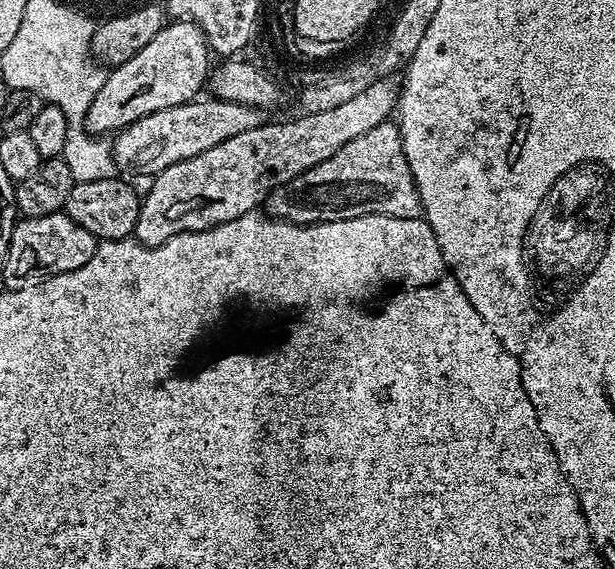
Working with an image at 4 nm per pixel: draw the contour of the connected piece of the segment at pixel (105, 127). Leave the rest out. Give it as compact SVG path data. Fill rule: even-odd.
M179 19L165 23L158 34L137 55L126 60L126 63L113 67L107 73L102 88L95 94L90 108L87 109L84 129L93 136L108 136L150 113L193 101L202 92L200 90L203 84L205 87L209 79L208 58L210 59L210 51L204 33L197 28L195 22Z

